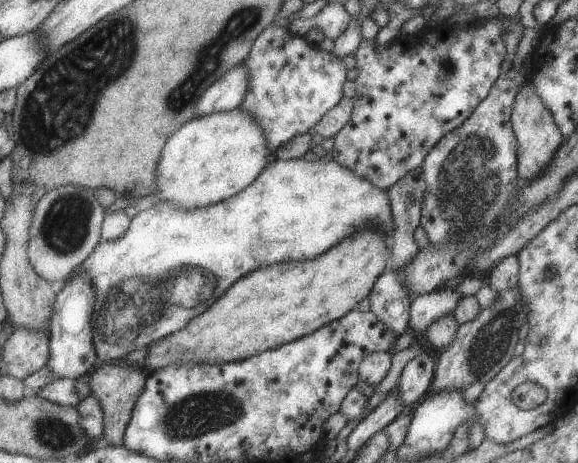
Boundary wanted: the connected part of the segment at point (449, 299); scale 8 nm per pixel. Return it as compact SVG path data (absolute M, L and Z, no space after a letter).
M438 289L412 299L408 310L408 331L414 335L414 339L426 336L425 331L431 323L446 314L452 314L461 297L462 295L456 290Z

